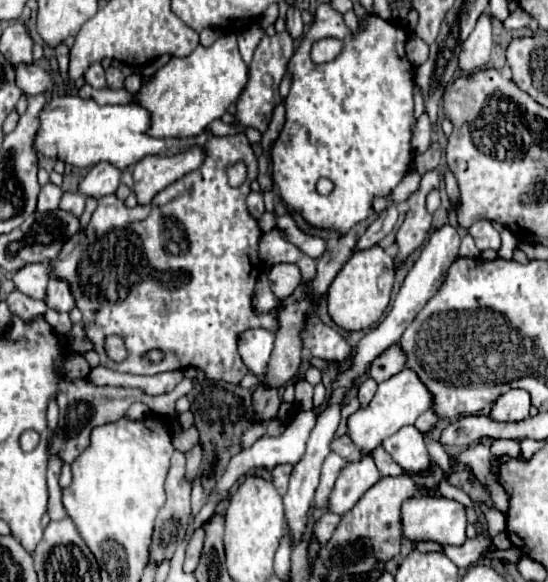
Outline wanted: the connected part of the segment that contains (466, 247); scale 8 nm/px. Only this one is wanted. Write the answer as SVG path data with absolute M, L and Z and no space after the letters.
M466 235L466 237L462 239L458 257L472 257L472 259L478 259L478 257L480 257L480 251L478 251L478 247L474 245L474 239L472 239L470 235Z

